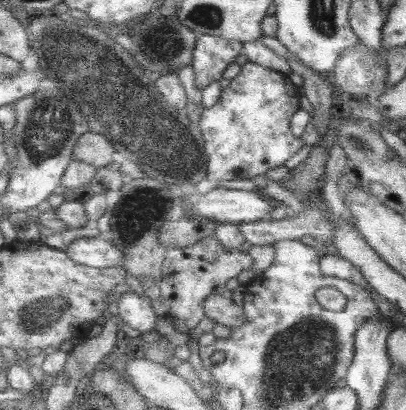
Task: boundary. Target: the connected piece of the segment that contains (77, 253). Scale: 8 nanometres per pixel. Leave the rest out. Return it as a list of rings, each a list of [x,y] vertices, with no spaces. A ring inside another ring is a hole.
[[[101,235],[95,239],[77,239],[67,247],[67,253],[79,265],[93,269],[119,267],[125,261],[125,255],[115,247],[115,241],[111,241],[111,237],[101,237]]]

